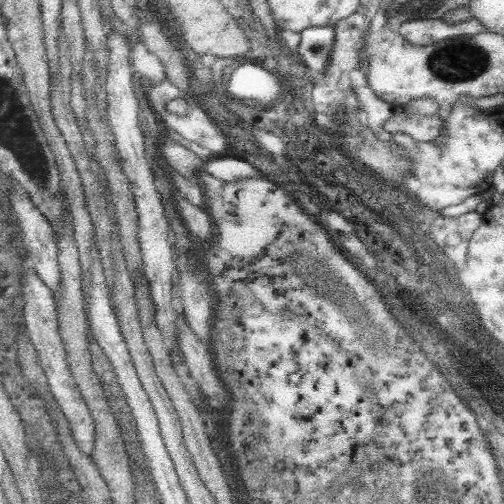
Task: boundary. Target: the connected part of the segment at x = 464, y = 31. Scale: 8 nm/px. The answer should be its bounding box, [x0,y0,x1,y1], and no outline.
[396,16,483,47]

